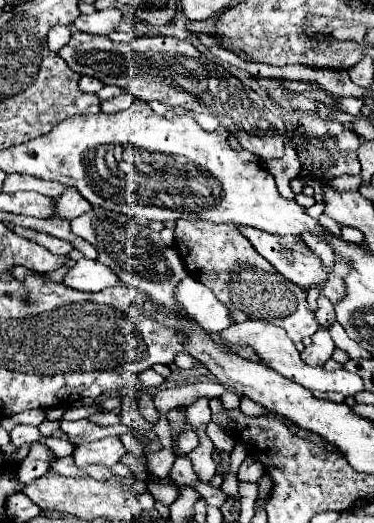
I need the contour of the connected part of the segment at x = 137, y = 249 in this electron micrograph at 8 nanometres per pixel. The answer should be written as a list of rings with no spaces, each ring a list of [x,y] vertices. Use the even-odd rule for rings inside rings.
[[[91,208],[89,212],[71,220],[71,230],[79,238],[93,244],[99,252],[97,262],[103,262],[105,266],[109,266],[125,284],[145,292],[157,306],[165,306],[167,310],[175,310],[175,312],[181,310],[181,306],[173,298],[173,292],[175,292],[175,286],[185,276],[189,276],[189,272],[185,270],[185,264],[181,262],[181,256],[177,254],[177,250],[167,248],[161,242],[159,232],[153,232],[149,228],[147,220],[139,222],[127,214],[109,212],[103,208]]]

